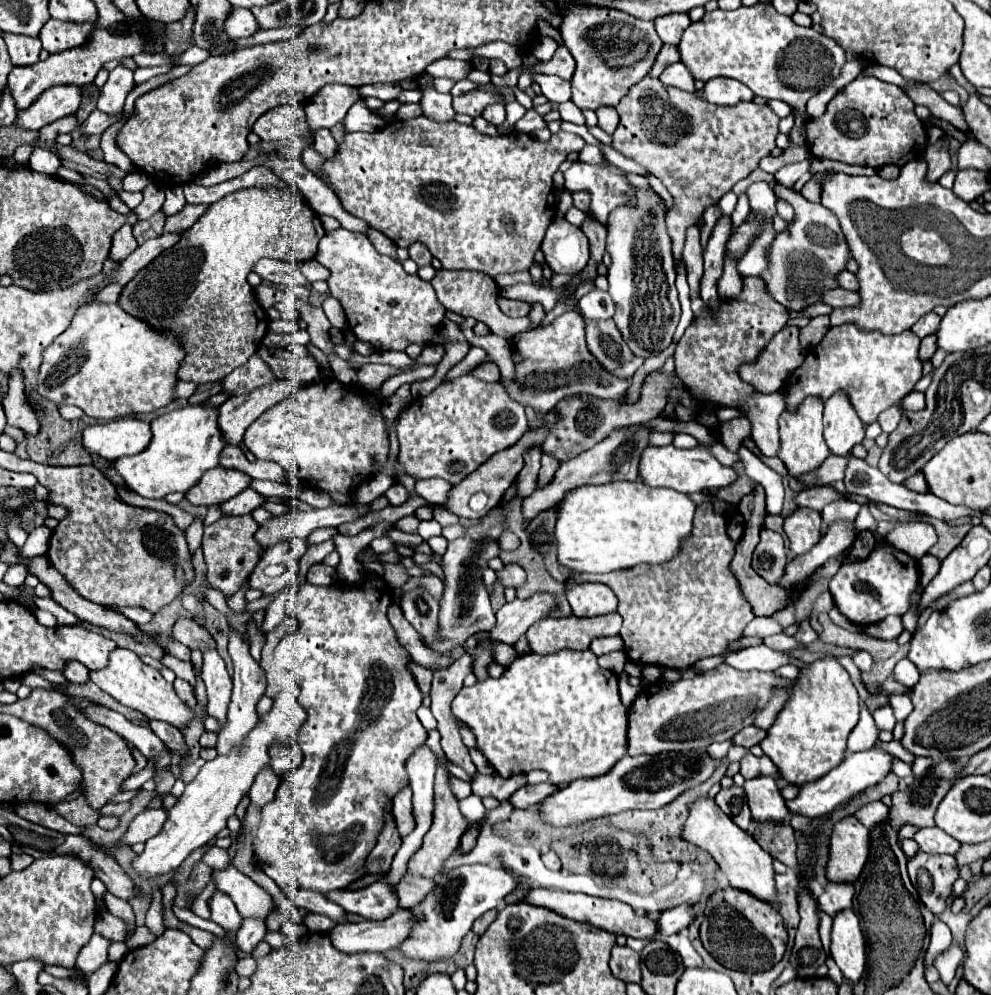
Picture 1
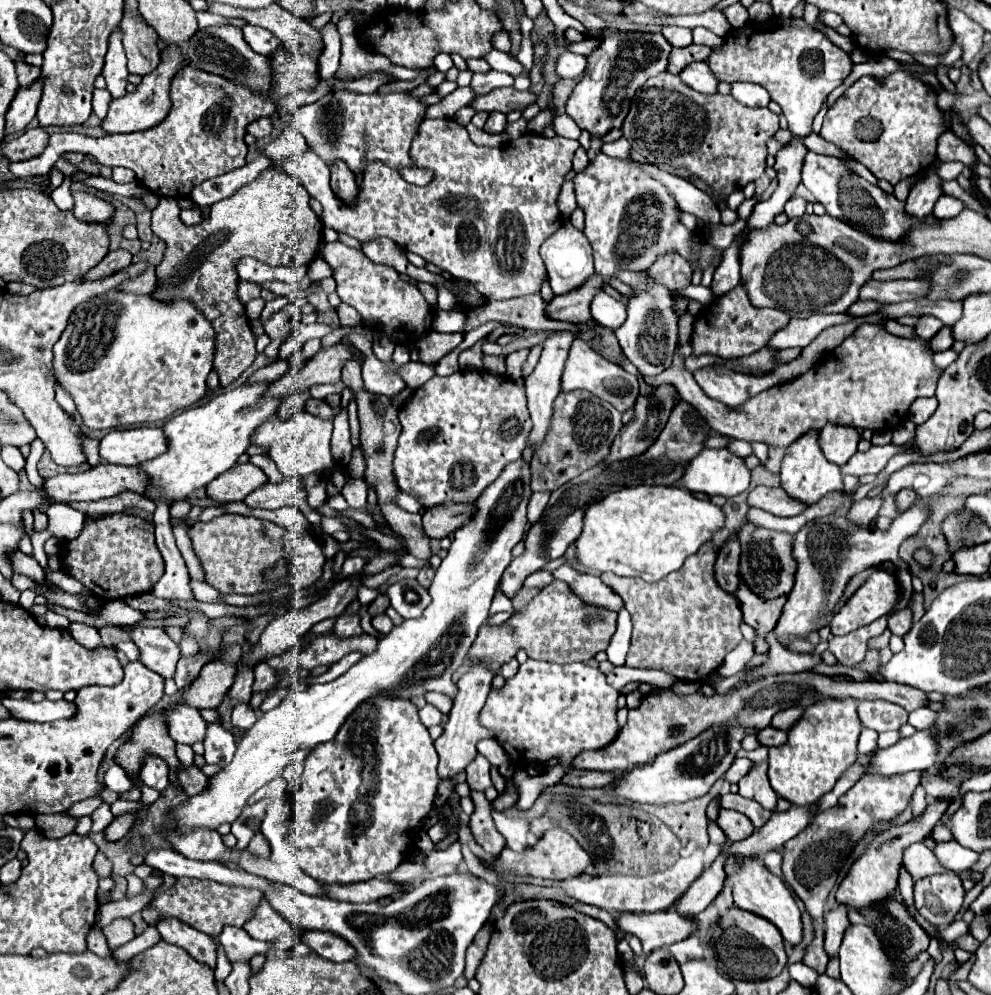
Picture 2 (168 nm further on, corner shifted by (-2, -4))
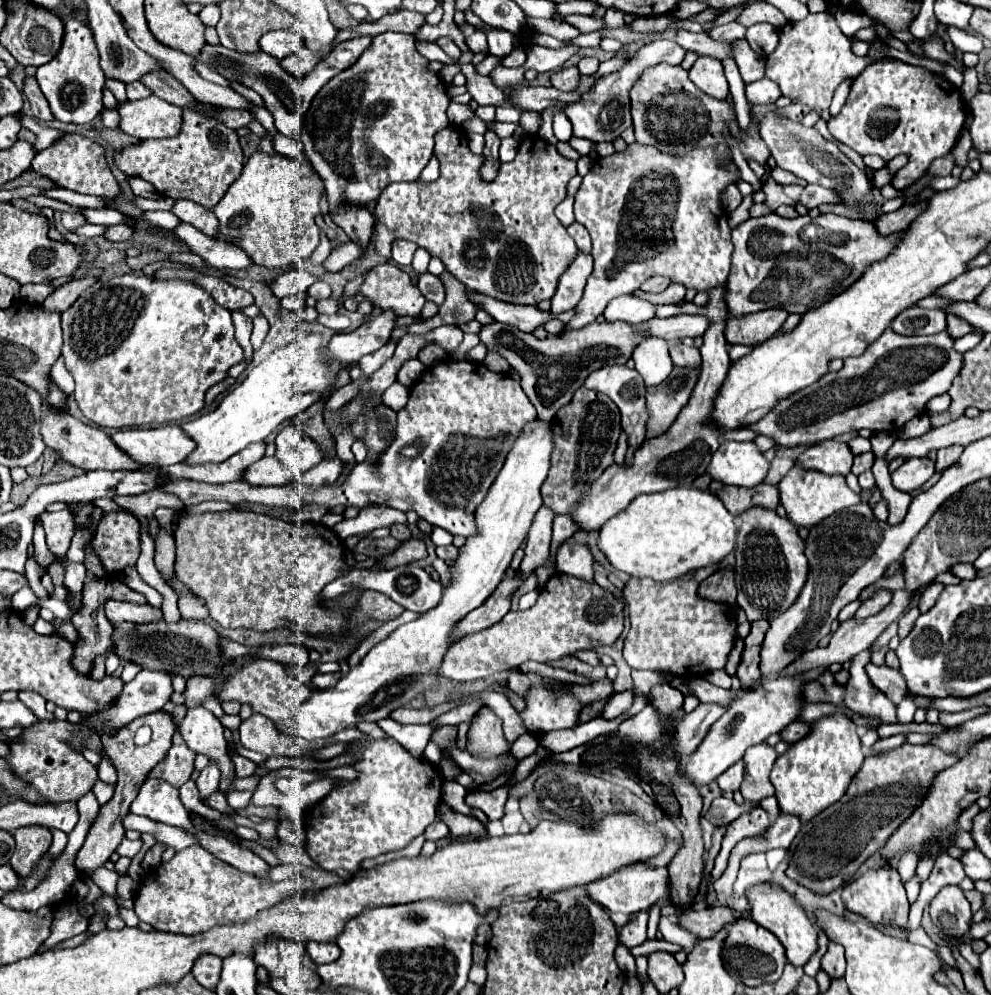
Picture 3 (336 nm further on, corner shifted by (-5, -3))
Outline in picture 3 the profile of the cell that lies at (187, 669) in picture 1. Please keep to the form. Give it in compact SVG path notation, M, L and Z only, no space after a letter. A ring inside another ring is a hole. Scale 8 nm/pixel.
M228 748L229 756L231 757L234 765L235 765L235 775L239 778L246 778L255 773L257 765L255 763L251 763L250 760L238 755L237 752L231 751Z

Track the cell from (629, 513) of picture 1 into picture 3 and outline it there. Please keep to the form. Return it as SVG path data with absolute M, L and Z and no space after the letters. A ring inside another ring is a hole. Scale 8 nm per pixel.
M667 489L663 493L649 493L635 497L627 509L611 517L599 535L599 549L607 555L611 565L619 571L625 571L631 577L649 577L655 581L671 581L693 573L701 567L721 563L735 547L737 525L735 517L725 509L721 499L711 491L699 489Z

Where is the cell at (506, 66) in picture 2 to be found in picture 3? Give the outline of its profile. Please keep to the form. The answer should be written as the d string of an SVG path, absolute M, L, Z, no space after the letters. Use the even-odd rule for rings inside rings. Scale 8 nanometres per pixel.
M477 31L477 35L465 37L465 45L467 45L473 53L477 53L477 51L487 51L487 37Z

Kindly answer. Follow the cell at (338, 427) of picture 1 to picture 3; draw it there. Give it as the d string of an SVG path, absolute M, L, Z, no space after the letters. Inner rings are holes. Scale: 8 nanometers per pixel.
M291 423L277 433L275 445L277 445L275 457L295 473L297 471L305 473L323 459L319 455L317 443L309 437L303 437L301 431Z

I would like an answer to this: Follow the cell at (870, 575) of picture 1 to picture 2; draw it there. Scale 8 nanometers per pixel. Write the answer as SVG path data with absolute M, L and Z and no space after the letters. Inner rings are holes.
M876 570L834 614L830 620L830 632L834 636L848 634L860 626L866 626L886 616L900 598L900 586L894 574Z

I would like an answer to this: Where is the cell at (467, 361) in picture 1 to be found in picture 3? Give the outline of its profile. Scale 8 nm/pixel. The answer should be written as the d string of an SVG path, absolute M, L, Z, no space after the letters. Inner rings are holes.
M649 337L641 341L633 351L633 361L647 387L663 383L663 379L667 379L673 369L667 341L659 337Z

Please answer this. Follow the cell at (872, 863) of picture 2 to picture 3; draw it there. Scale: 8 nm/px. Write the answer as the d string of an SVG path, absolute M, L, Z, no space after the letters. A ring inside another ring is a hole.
M887 865L877 869L877 871L867 871L857 881L853 881L847 887L843 887L843 895L841 897L845 901L845 907L851 913L861 915L863 919L867 919L869 923L873 923L877 927L885 927L885 925L899 927L899 929L907 927L909 901L907 901L907 895L905 895L905 887L901 885L899 873L891 871Z

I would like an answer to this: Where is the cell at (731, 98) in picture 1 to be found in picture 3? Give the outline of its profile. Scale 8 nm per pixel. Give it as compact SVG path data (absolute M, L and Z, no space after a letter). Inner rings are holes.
M761 79L761 81L749 83L745 87L745 93L751 103L775 103L781 97L779 85L771 79Z

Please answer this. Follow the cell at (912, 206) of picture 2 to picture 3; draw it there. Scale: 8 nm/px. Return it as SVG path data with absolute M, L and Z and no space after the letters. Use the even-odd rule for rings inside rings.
M917 203L917 205L903 205L899 211L895 213L883 213L877 221L875 221L875 229L881 233L881 235L893 235L893 233L899 233L903 229L909 227L909 223L923 211L927 203Z

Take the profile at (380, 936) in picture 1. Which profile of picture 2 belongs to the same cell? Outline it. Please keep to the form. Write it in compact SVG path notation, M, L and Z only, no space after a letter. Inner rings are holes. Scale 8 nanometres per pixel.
M304 932L302 942L312 952L332 962L346 962L352 960L352 956L356 956L356 952L352 952L352 944L340 940L340 936L332 936L332 932Z

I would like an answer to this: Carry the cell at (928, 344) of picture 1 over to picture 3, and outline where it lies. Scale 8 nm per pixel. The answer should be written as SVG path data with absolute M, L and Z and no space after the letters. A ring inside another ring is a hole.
M947 315L947 331L953 339L959 339L959 337L971 333L973 327L969 327L969 323L963 323L963 319L959 319L957 315Z

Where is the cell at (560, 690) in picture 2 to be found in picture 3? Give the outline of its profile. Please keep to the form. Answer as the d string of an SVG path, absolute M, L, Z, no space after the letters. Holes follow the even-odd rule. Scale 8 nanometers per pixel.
M535 675L535 681L533 681L533 685L529 689L529 695L527 695L527 707L521 713L525 729L529 733L547 733L547 731L553 731L553 729L569 729L569 727L577 725L577 717L579 717L581 705L579 705L579 701L571 693L565 691L563 683L559 683L559 685L563 689L563 695L555 699L553 697L553 687L545 685L545 677Z

